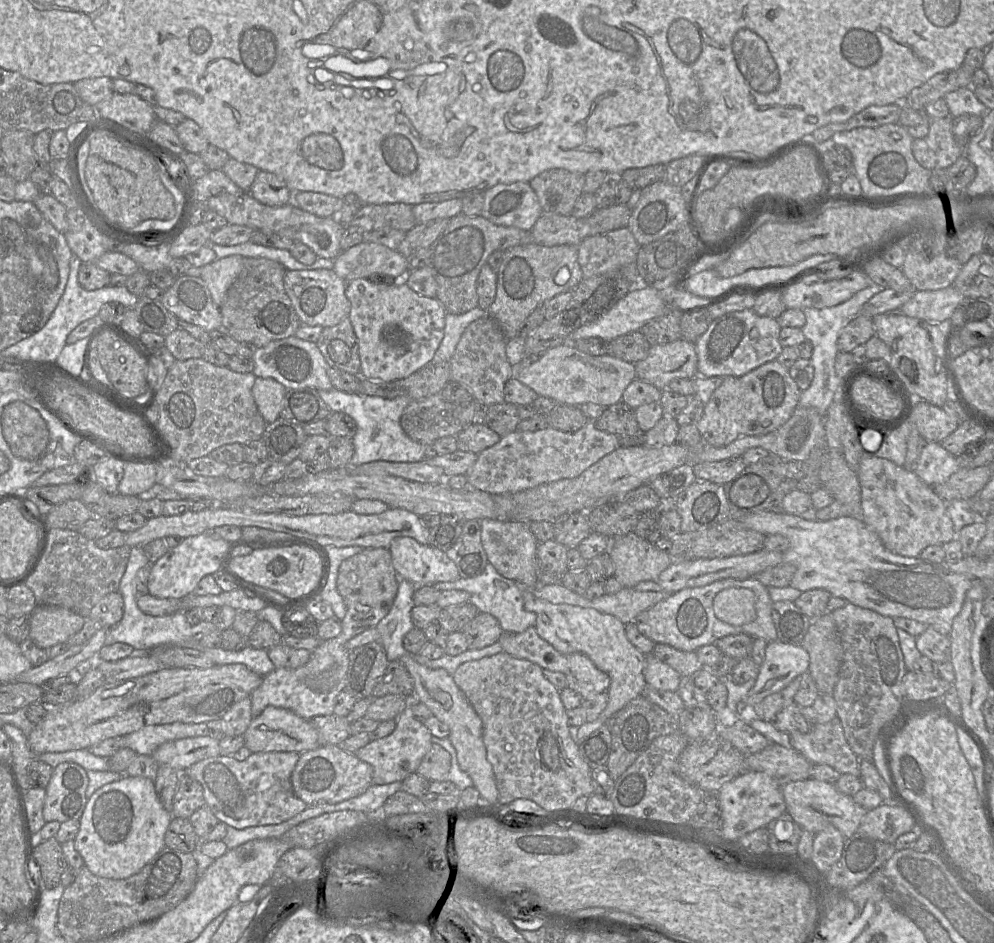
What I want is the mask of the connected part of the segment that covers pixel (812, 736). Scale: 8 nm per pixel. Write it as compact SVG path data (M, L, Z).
M840 719L811 726L807 733L789 734L791 747L803 754L812 764L827 764L841 774L861 777L860 759L847 742Z

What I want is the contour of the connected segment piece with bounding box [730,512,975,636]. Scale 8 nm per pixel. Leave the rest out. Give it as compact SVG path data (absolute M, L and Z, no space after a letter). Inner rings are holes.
M764 512L730 518L738 518L747 528L765 536L779 534L788 539L789 547L783 553L782 562L796 567L789 586L801 592L824 589L831 596L844 598L854 605L873 610L883 616L903 617L925 623L945 636L950 635L953 620L961 611L966 593L975 580L972 576L949 572L946 565L891 552L861 517L842 516L828 521L818 521L805 520L787 513Z

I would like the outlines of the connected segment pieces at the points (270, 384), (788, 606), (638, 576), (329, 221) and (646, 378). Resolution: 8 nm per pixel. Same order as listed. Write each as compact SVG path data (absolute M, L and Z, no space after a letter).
M256 377L252 395L265 422L273 423L280 417L287 389L273 378Z
M787 600L773 602L771 616L778 641L801 645L812 620L794 602Z
M633 532L610 539L609 555L614 563L614 576L622 587L633 587L642 581L657 581L659 575L671 564L668 552L658 549Z
M249 192L242 194L222 194L207 200L210 211L224 217L229 224L249 227L263 232L275 232L301 242L313 250L319 258L333 259L341 253L341 239L345 228L331 217L321 218L306 212L293 203L281 207L271 207L256 200Z
M679 338L671 343L651 346L645 359L635 364L636 379L661 391L674 379L693 379L698 375L695 343Z

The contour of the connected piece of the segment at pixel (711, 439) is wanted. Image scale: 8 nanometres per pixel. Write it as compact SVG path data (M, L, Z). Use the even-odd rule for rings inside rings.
M777 360L767 362L743 376L723 377L721 385L712 393L704 405L703 414L696 424L705 445L724 447L744 436L761 436L773 432L784 425L799 406L801 392L791 378L789 369Z

